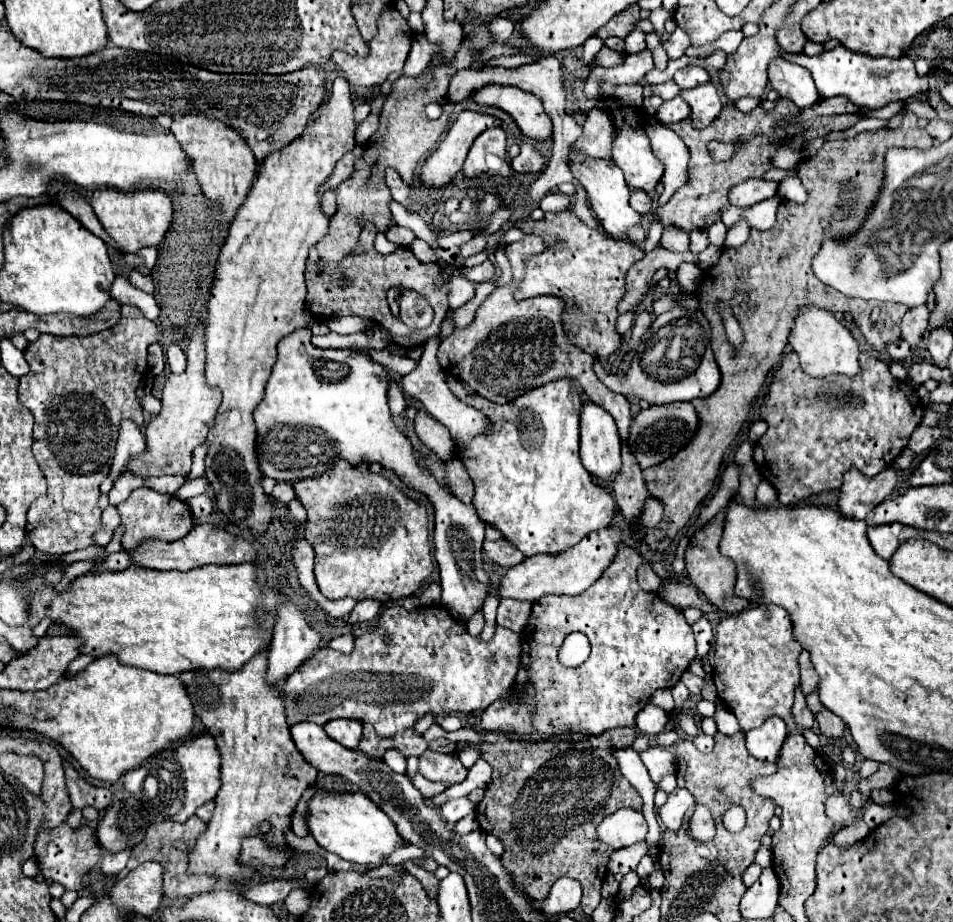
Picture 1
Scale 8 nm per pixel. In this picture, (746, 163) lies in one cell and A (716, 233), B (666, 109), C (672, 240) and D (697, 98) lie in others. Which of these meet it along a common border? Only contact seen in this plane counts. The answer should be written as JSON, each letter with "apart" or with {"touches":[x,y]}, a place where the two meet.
{"A":{"touches":[712,224]},"B":{"touches":[676,122]},"C":{"touches":[678,226]},"D":{"touches":[707,125]}}

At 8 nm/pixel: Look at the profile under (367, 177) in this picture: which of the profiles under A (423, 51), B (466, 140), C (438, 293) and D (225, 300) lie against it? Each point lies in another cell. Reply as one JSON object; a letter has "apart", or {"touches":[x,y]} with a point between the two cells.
{"A":{"touches":[408,76]},"B":{"touches":[437,143]},"C":{"touches":[355,247]},"D":{"touches":[324,235]}}

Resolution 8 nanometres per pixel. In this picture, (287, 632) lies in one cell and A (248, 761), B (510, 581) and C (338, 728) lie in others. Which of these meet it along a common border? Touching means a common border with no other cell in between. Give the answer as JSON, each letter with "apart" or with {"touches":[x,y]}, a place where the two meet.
{"A":{"touches":[265,672]},"B":"apart","C":"apart"}

